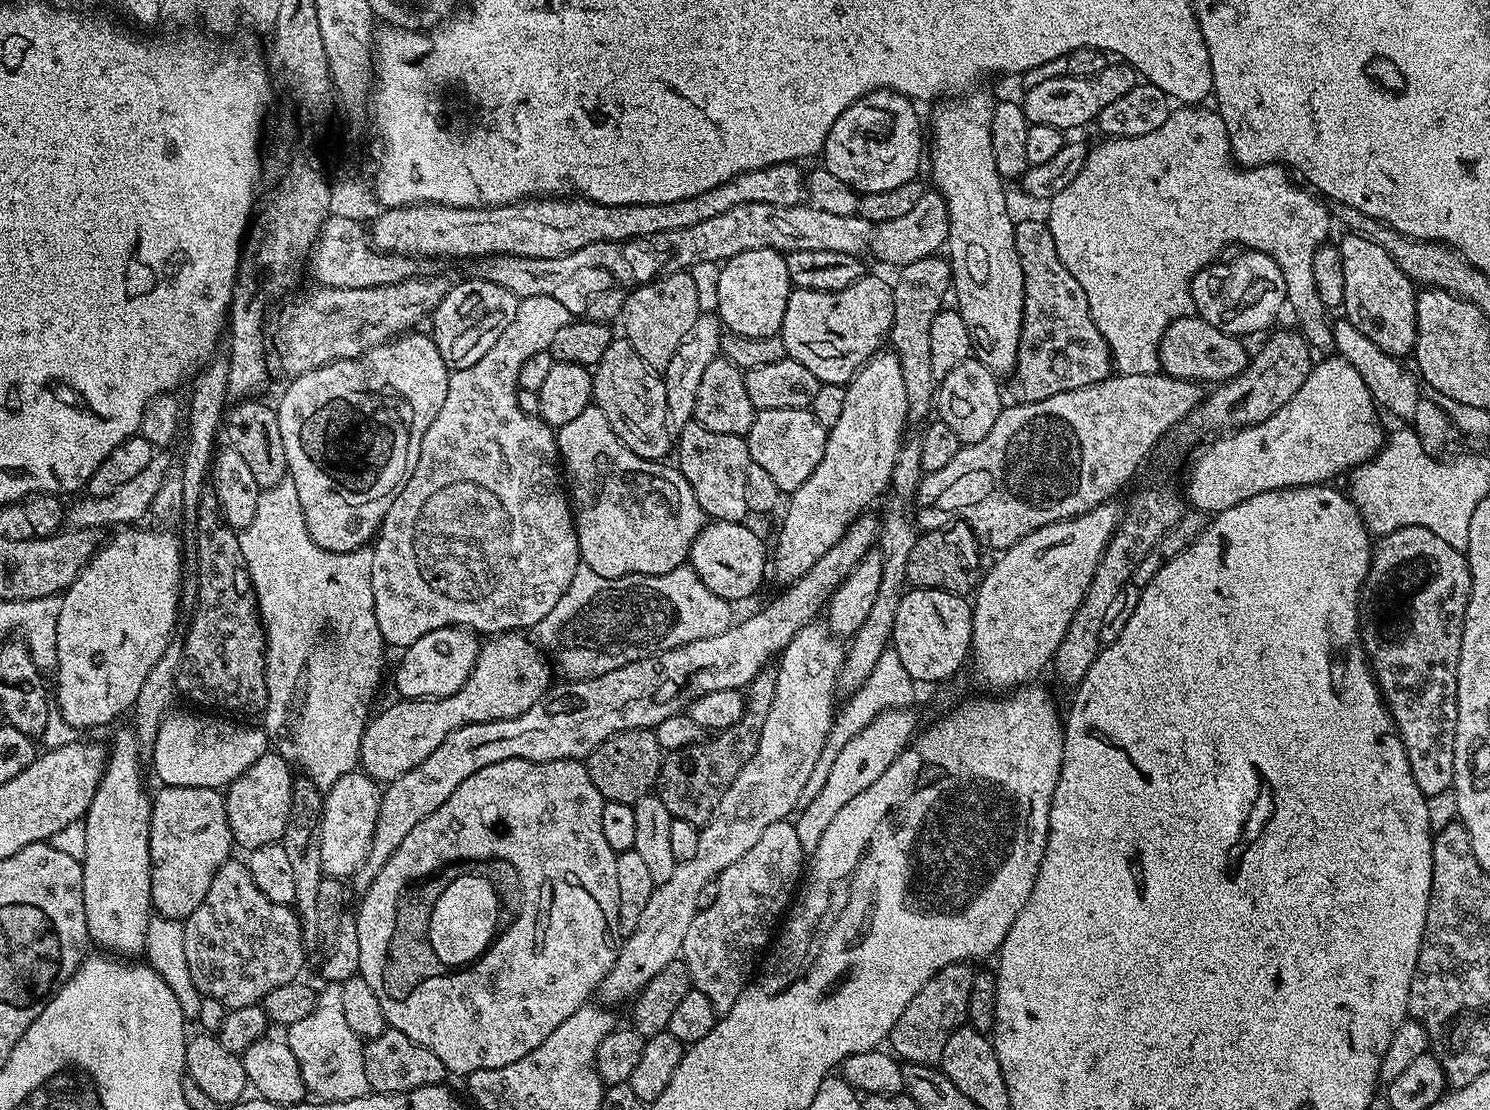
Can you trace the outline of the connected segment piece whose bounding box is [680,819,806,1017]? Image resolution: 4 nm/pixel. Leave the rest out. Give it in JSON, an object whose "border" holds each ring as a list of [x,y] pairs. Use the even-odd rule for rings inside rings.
{"border":[[[791,819],[774,822],[774,826],[769,826],[764,831],[748,853],[742,854],[738,862],[722,870],[722,874],[715,881],[718,886],[718,898],[714,898],[712,905],[699,909],[694,922],[690,922],[686,930],[686,939],[682,941],[680,947],[680,956],[690,970],[692,987],[706,994],[706,998],[710,998],[710,1006],[714,1006],[717,1017],[725,1016],[730,1006],[738,1002],[738,998],[753,979],[757,971],[755,970],[756,959],[760,955],[761,959],[766,949],[773,943],[774,933],[797,895],[805,860],[806,853],[802,842],[798,842],[798,830],[795,823]]]}

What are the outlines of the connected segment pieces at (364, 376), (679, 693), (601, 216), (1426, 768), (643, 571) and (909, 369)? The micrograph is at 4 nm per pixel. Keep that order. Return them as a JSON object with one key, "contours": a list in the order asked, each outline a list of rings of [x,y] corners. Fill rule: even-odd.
{"contours":[[[[416,334],[401,335],[399,338],[389,340],[386,344],[366,350],[358,358],[330,362],[318,370],[295,377],[291,381],[292,385],[285,390],[280,404],[275,405],[278,430],[282,430],[282,446],[286,446],[288,476],[298,490],[298,502],[302,502],[306,526],[310,530],[314,542],[318,542],[318,546],[331,552],[352,552],[356,548],[363,548],[379,533],[380,524],[386,518],[394,498],[398,498],[402,486],[406,486],[410,474],[414,474],[414,466],[418,462],[418,454],[422,450],[422,438],[426,438],[426,430],[430,430],[430,422],[434,422],[434,418],[438,418],[438,410],[442,410],[442,402],[446,402],[450,369],[446,366],[446,362],[442,362],[442,354],[438,354],[435,339],[431,335],[412,335]]],[[[862,514],[853,520],[842,538],[834,542],[834,546],[830,546],[830,550],[826,550],[802,578],[792,581],[777,600],[758,609],[749,620],[733,623],[731,628],[717,636],[630,662],[593,680],[569,683],[565,692],[557,696],[545,695],[544,699],[530,706],[530,710],[511,716],[509,720],[487,720],[454,730],[446,742],[426,758],[426,762],[418,762],[414,770],[402,774],[402,778],[391,781],[383,789],[368,857],[354,877],[357,893],[367,891],[382,866],[386,866],[390,854],[402,846],[402,838],[406,838],[422,818],[434,814],[434,810],[438,810],[438,806],[442,806],[442,802],[446,802],[470,774],[478,774],[482,766],[507,760],[586,758],[614,734],[635,728],[655,729],[666,718],[683,713],[702,695],[731,688],[747,689],[751,680],[779,657],[794,636],[813,623],[819,612],[821,615],[837,586],[852,573],[858,562],[862,562],[866,553],[877,547],[881,521],[868,515]]],[[[789,162],[786,164],[775,164],[774,166],[766,166],[758,170],[750,170],[738,174],[733,180],[728,180],[724,184],[714,186],[714,190],[706,190],[702,194],[698,194],[694,198],[686,198],[678,202],[670,202],[669,204],[619,204],[618,206],[610,206],[609,204],[596,204],[593,200],[587,198],[575,198],[576,200],[560,200],[564,198],[529,198],[521,200],[514,204],[500,204],[497,208],[455,208],[449,204],[407,204],[404,208],[384,208],[381,216],[373,222],[372,228],[370,224],[370,243],[377,252],[391,254],[393,256],[411,256],[413,258],[425,258],[424,256],[480,256],[479,258],[487,258],[490,256],[526,256],[532,258],[558,258],[563,256],[565,252],[573,252],[574,250],[582,250],[582,246],[590,246],[594,242],[606,242],[614,240],[617,242],[627,242],[636,240],[644,236],[653,236],[654,234],[662,234],[666,231],[678,231],[684,227],[695,226],[698,222],[703,222],[706,218],[713,218],[716,214],[723,214],[726,210],[730,210],[730,206],[738,206],[742,202],[770,202],[770,206],[794,206],[795,204],[805,203],[806,200],[806,172],[799,163]]],[[[1406,526],[1381,536],[1375,541],[1372,549],[1372,565],[1364,583],[1364,590],[1360,593],[1360,641],[1364,644],[1364,651],[1368,654],[1368,663],[1372,666],[1376,685],[1380,688],[1380,694],[1383,696],[1392,721],[1396,724],[1398,734],[1402,738],[1402,746],[1406,750],[1406,758],[1410,762],[1414,782],[1418,782],[1418,790],[1422,790],[1422,794],[1427,797],[1449,791],[1454,778],[1454,734],[1458,726],[1458,662],[1462,654],[1462,630],[1466,618],[1466,606],[1470,602],[1471,589],[1470,566],[1467,555],[1461,549],[1450,546],[1450,542],[1438,538],[1438,534],[1434,534],[1422,526]]],[[[595,406],[582,410],[578,418],[558,429],[556,446],[566,473],[566,488],[570,493],[583,567],[606,578],[653,576],[679,568],[689,559],[692,544],[704,528],[706,517],[702,506],[698,506],[698,498],[694,498],[690,482],[686,482],[679,467],[672,465],[671,468],[668,462],[638,458],[638,454],[629,450],[618,434],[610,430],[606,414]]],[[[937,254],[903,265],[899,272],[900,277],[892,284],[894,322],[890,333],[890,348],[902,366],[902,378],[906,378],[909,421],[927,421],[928,411],[933,411],[938,391],[938,377],[934,374],[934,366],[930,366],[930,322],[934,322],[940,309],[945,307],[944,295],[950,292],[952,266],[943,255]]]]}

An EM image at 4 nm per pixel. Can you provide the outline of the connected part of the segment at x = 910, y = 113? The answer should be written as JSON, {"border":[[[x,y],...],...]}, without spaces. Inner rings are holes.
{"border":[[[880,88],[876,94],[869,94],[858,98],[846,110],[842,110],[842,114],[838,114],[838,122],[834,122],[834,126],[830,126],[830,134],[824,143],[824,150],[822,153],[822,167],[830,170],[830,174],[834,174],[834,178],[842,178],[842,182],[851,184],[856,189],[857,193],[863,194],[865,192],[881,192],[882,190],[894,190],[894,186],[902,186],[902,182],[910,182],[917,179],[920,168],[920,155],[925,155],[926,140],[920,137],[920,116],[916,113],[917,105],[908,97],[901,94],[901,92],[892,92],[888,88]]]}

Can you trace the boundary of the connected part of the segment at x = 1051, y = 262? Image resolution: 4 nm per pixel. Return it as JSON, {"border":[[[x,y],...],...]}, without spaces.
{"border":[[[1017,219],[1015,226],[1014,246],[1022,262],[1024,279],[1024,321],[1018,344],[1016,369],[1010,373],[1013,396],[1011,399],[1021,404],[1033,404],[1042,402],[1042,398],[1054,398],[1054,394],[1102,382],[1107,376],[1113,375],[1114,365],[1111,346],[1106,342],[1106,338],[1102,338],[1098,326],[1094,326],[1094,318],[1086,302],[1086,290],[1078,286],[1078,278],[1074,278],[1074,274],[1066,270],[1062,258],[1058,258],[1058,246],[1054,246],[1054,234],[1050,234],[1047,223],[1043,219]]]}

